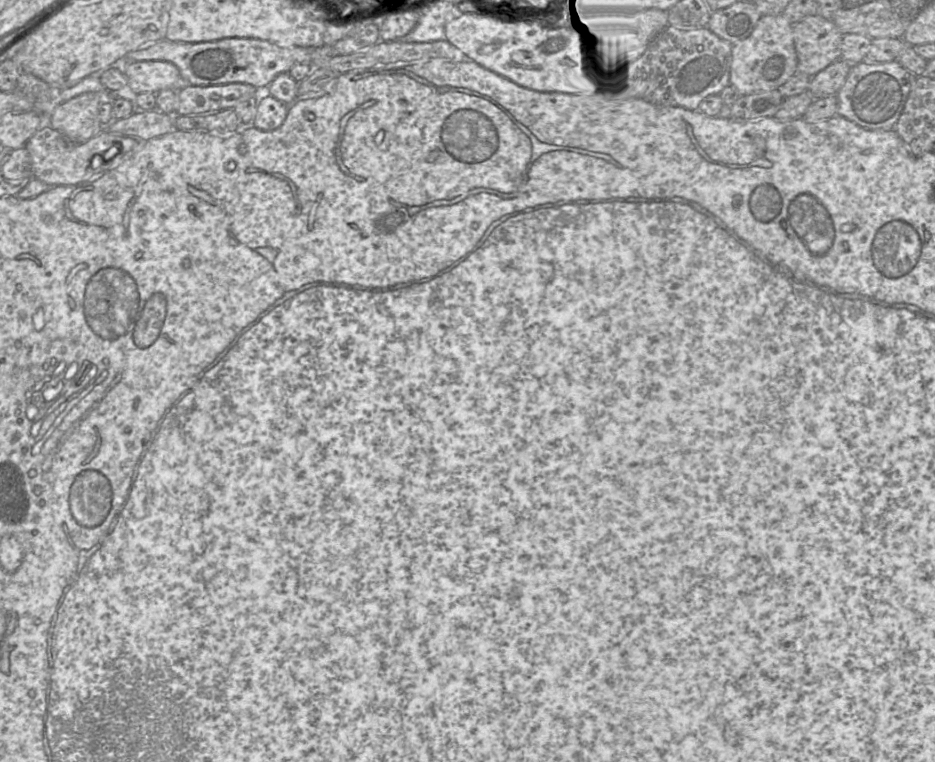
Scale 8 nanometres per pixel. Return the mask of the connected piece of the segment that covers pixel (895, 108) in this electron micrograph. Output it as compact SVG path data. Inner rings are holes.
M863 61L854 64L844 85L836 94L837 115L865 129L894 130L915 78L915 75L897 61L885 63Z

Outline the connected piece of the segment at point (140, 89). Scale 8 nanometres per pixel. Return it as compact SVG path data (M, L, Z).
M121 59L115 64L127 77L128 87L136 94L158 93L163 90L180 91L189 85L177 66L171 62L128 62L128 59Z

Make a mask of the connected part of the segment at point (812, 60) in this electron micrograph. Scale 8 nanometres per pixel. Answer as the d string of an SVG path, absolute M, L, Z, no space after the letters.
M812 15L791 25L799 72L811 77L840 59L843 34L832 20Z

